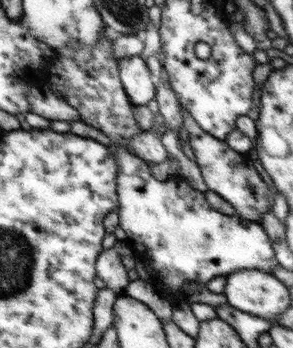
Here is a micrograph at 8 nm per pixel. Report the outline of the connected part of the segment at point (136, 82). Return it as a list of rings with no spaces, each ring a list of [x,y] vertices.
[[[141,56],[118,59],[122,85],[135,105],[147,105],[156,96],[156,80]]]

